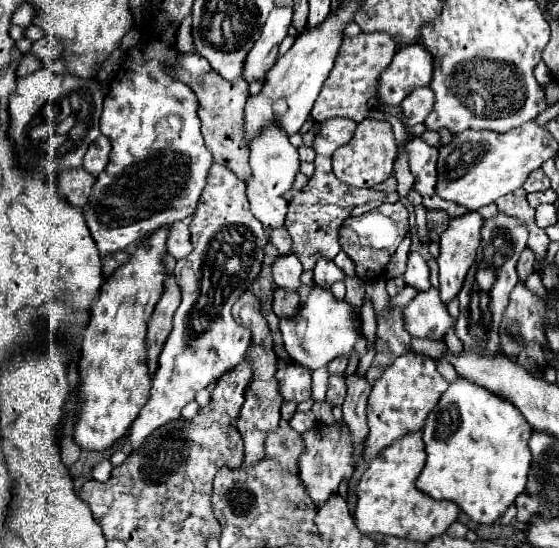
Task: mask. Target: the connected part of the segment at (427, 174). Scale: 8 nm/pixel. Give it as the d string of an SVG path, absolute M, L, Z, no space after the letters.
M413 137L407 149L409 149L409 167L415 177L415 189L421 193L425 209L443 209L449 213L449 217L461 217L469 213L469 209L461 209L461 205L453 205L453 201L445 201L435 193L435 181L437 181L435 163L439 151L427 145L419 137Z

